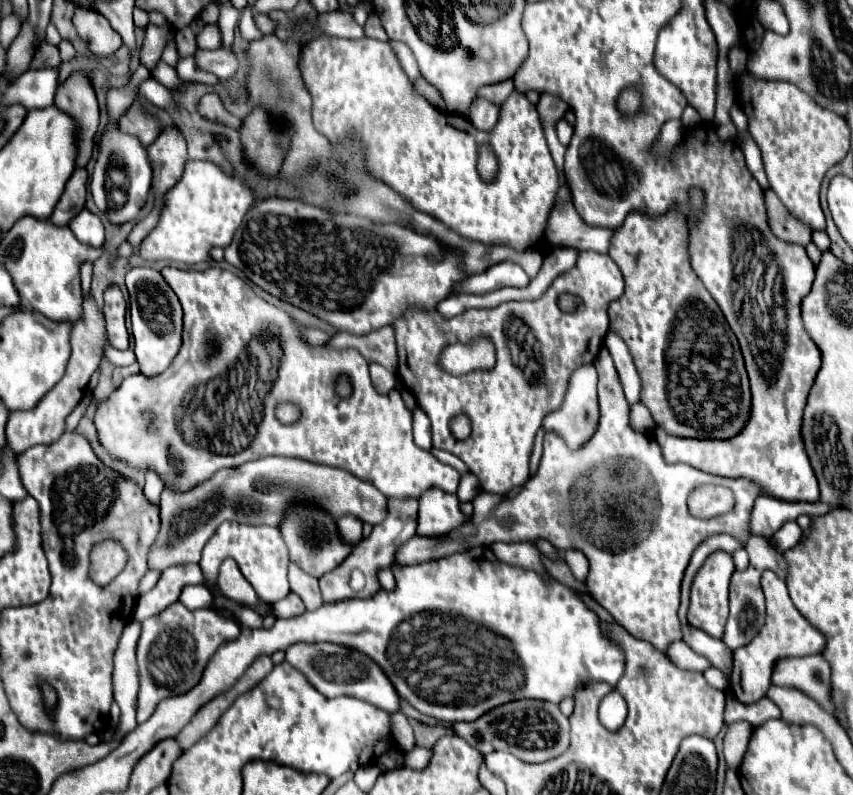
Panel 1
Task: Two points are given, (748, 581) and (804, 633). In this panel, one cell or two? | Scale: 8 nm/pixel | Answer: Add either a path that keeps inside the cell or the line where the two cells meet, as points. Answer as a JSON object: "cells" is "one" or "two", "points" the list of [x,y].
{"cells":"two","points":[[734,651],[749,644],[765,623],[766,602],[760,584],[762,575]]}

